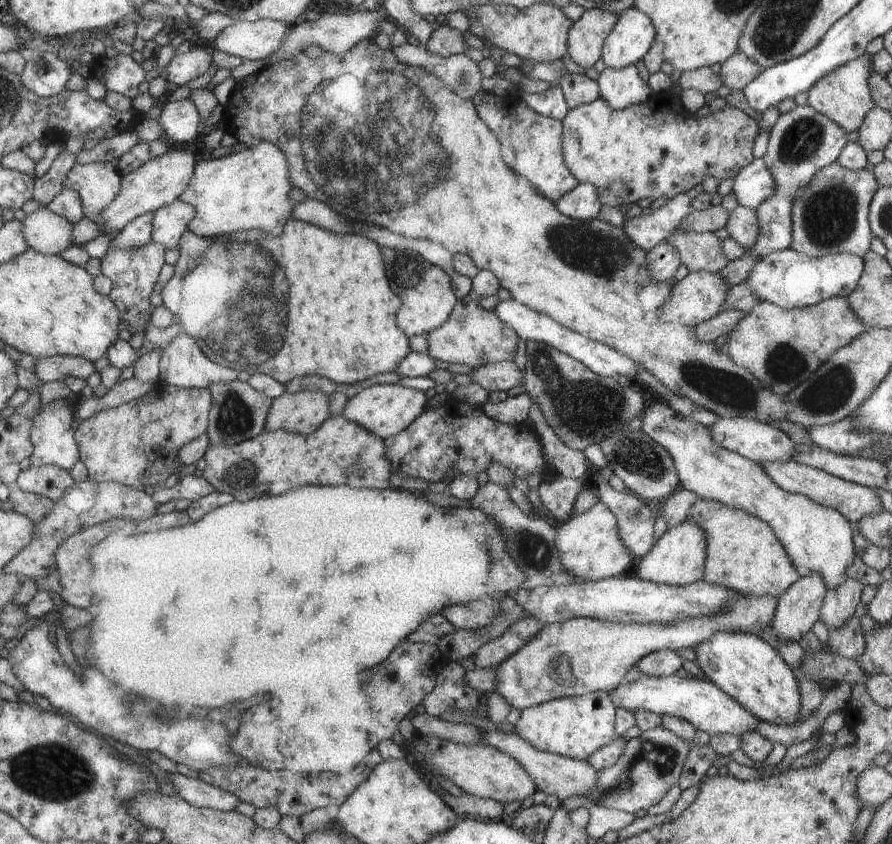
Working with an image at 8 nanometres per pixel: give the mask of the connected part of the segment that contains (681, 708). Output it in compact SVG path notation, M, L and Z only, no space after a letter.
M641 674L634 682L622 682L611 694L618 707L631 711L640 709L660 716L666 714L685 719L697 730L707 732L709 736L734 734L740 737L744 733L757 730L758 723L762 721L753 712L743 707L737 699L733 699L727 693L724 694L717 683L692 676L683 678L674 674L667 677L651 677Z

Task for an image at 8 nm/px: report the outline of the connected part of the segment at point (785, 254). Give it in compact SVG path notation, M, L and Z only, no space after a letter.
M784 249L760 258L746 280L758 298L783 309L804 308L830 297L847 298L864 272L864 259L850 253L811 257Z

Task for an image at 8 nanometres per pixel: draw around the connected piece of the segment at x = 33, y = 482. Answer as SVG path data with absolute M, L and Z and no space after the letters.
M34 464L21 472L17 482L25 491L56 502L63 499L76 484L75 476L65 468L56 465L39 467Z

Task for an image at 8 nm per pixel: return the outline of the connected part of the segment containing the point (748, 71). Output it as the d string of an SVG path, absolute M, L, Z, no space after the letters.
M738 50L721 64L719 75L728 88L744 90L745 86L754 81L763 70L754 59Z

